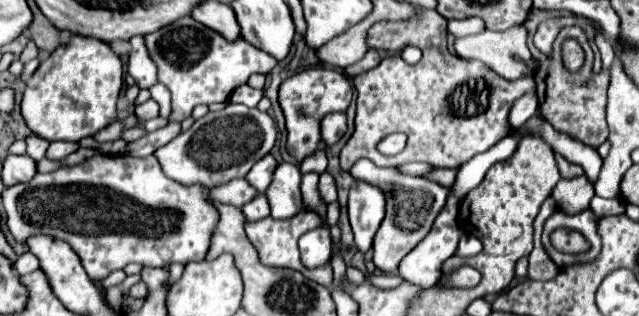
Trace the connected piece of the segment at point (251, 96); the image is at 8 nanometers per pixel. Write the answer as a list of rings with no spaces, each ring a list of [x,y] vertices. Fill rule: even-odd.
[[[246,84],[246,86],[238,88],[238,90],[234,90],[234,94],[230,94],[230,100],[228,100],[228,102],[244,104],[244,106],[248,106],[248,108],[256,108],[258,102],[262,100],[262,96],[264,96],[262,90],[254,90],[254,88],[250,88],[250,86]]]

